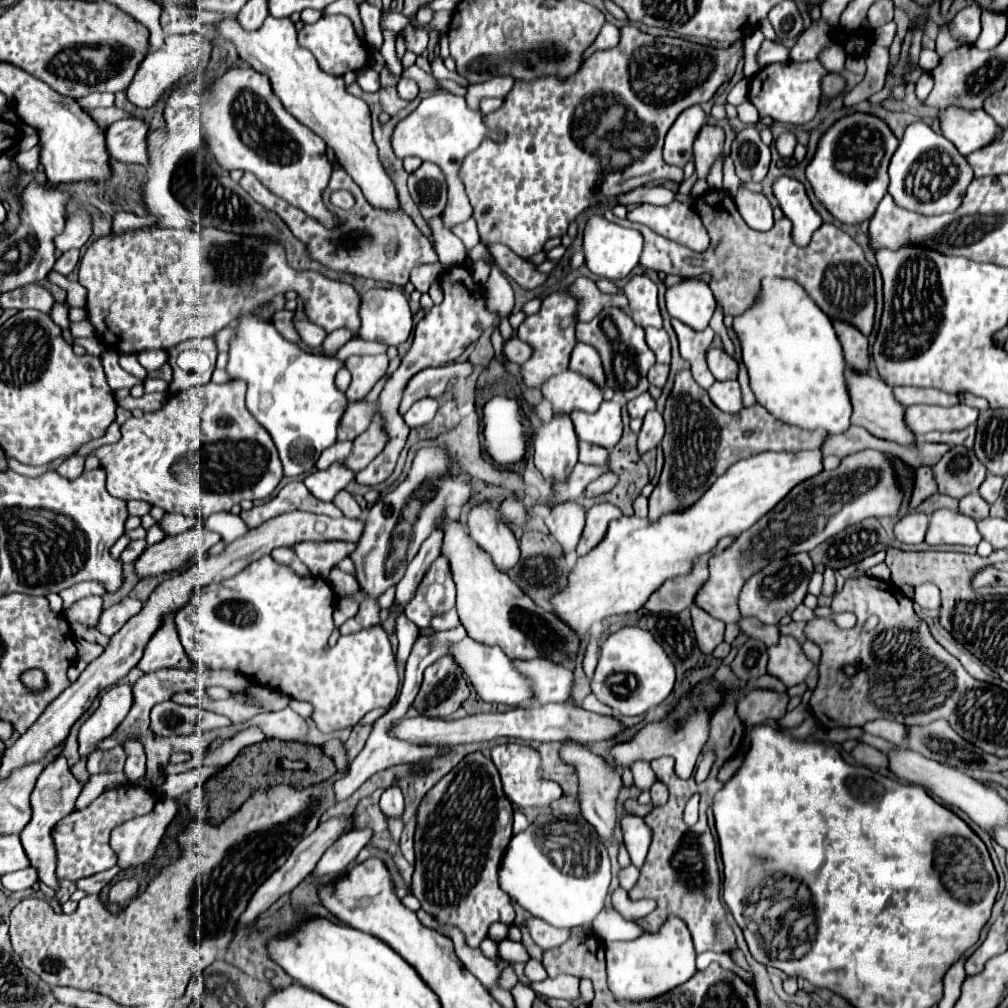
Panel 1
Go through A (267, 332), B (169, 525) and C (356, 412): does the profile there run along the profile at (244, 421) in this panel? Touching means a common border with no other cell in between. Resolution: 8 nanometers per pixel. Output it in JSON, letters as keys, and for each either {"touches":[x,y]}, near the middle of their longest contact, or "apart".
{"A":{"touches":[260,423]},"B":{"touches":[182,514]},"C":"apart"}

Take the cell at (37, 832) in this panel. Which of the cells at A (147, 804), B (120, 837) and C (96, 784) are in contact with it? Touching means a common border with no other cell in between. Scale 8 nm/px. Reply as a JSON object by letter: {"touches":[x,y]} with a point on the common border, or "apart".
{"A":{"touches":[54,843]},"B":"apart","C":{"touches":[78,795]}}

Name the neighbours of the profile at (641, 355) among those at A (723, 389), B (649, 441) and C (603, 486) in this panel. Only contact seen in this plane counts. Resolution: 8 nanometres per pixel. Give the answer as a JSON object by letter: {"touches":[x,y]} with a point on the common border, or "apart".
{"A":"apart","B":"apart","C":"apart"}

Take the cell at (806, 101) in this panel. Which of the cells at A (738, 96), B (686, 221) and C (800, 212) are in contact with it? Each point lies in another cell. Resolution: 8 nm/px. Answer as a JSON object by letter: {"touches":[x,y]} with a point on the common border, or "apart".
{"A":{"touches":[748,91]},"B":"apart","C":"apart"}

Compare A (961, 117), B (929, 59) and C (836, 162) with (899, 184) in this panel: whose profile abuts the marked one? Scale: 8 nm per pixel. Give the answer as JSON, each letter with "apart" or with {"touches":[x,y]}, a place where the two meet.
{"A":{"touches":[954,144]},"B":"apart","C":{"touches":[889,164]}}

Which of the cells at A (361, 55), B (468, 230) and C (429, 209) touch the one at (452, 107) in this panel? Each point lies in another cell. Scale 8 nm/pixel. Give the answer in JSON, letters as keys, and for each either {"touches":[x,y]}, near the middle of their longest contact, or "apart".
{"A":"apart","B":{"touches":[460,223]},"C":{"touches":[444,180]}}

